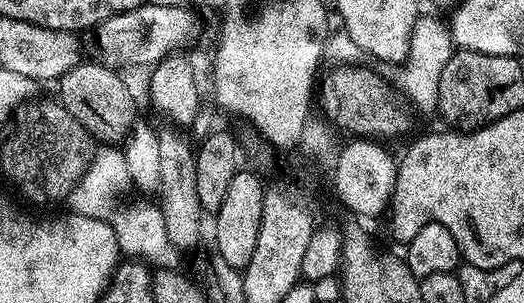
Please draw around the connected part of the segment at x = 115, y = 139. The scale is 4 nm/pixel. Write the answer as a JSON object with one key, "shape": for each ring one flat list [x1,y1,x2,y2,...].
{"shape":[[80,62,58,81,58,102,77,121,88,129,91,136,104,144,121,143,135,125,136,104,125,82,115,69,97,62]]}

